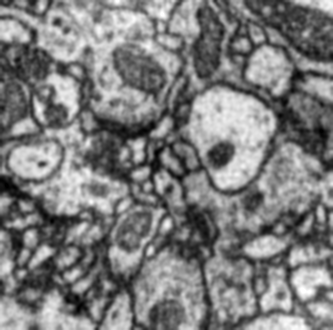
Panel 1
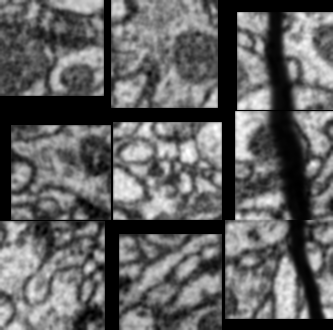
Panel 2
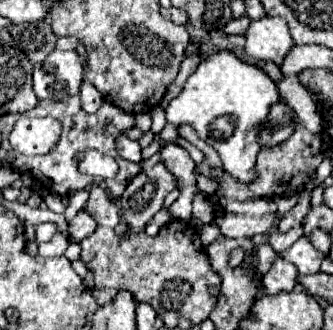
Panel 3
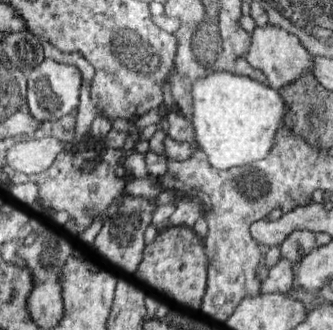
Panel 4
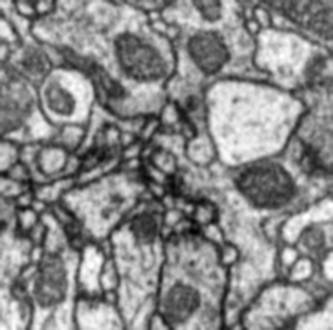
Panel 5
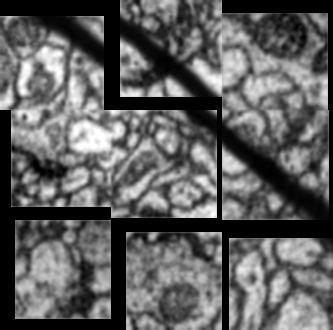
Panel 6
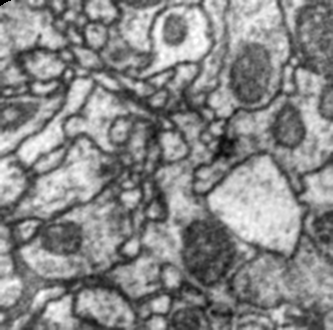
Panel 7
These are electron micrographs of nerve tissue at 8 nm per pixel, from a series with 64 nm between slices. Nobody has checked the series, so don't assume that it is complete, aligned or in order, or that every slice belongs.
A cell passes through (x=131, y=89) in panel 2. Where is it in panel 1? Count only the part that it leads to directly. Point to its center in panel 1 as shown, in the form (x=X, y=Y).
(x=90, y=125)

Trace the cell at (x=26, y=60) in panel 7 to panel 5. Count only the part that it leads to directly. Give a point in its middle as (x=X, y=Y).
(x=27, y=218)

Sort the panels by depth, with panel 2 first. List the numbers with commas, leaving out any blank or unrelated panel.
2, 6, 3, 1, 4, 5, 7

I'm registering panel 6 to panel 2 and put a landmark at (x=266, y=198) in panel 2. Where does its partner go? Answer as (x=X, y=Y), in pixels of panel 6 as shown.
(x=195, y=168)

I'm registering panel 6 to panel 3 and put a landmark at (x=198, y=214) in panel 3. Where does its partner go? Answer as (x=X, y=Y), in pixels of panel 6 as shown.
(x=180, y=203)

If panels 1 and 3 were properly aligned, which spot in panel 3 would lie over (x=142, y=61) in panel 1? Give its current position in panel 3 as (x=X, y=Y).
(x=145, y=37)

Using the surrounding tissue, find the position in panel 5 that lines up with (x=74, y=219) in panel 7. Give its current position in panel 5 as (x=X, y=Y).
(x=171, y=284)

